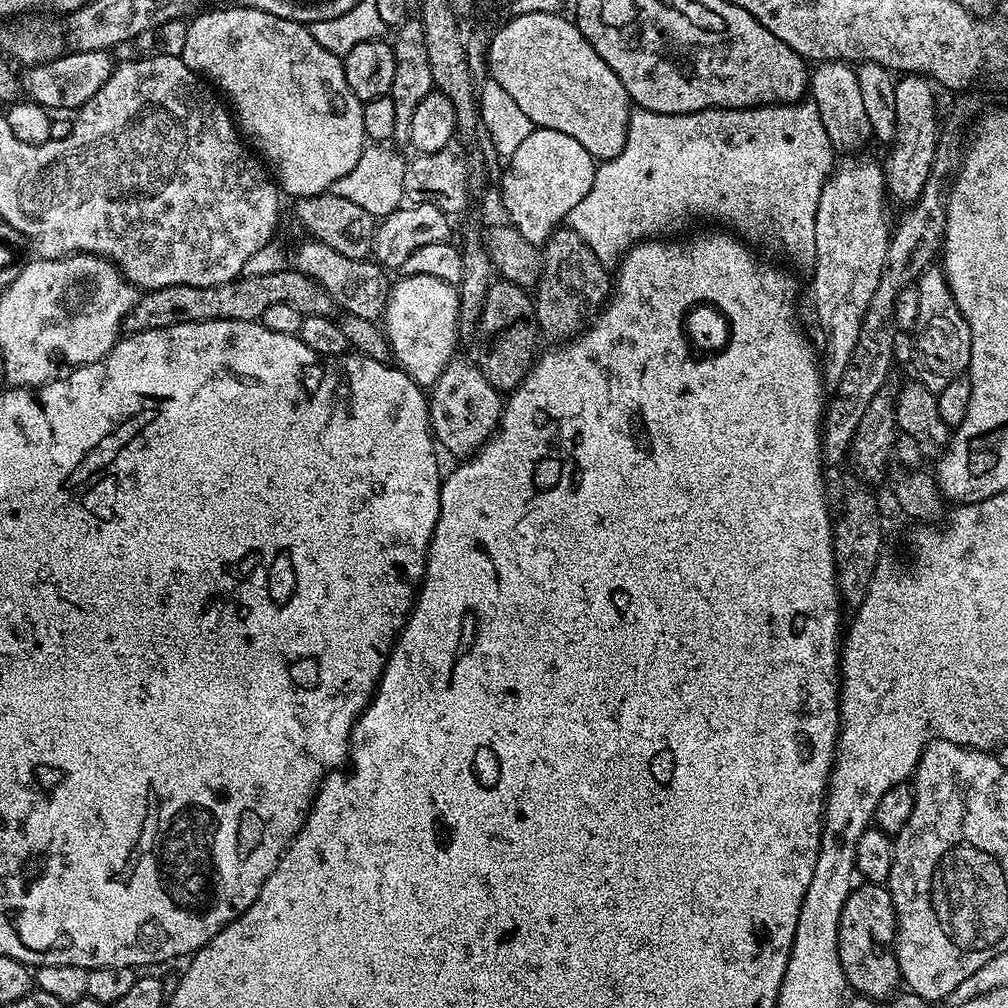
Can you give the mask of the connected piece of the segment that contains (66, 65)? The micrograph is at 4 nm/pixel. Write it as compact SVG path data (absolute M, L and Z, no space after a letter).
M107 49L102 51L75 50L64 53L58 59L41 65L31 65L21 75L21 89L23 93L36 104L49 110L72 108L78 110L89 101L106 84L114 68L115 61Z

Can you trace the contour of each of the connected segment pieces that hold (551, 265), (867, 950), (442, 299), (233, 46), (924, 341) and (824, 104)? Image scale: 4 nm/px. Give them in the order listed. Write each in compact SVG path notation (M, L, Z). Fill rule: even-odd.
M560 226L549 232L542 244L540 281L534 289L539 335L552 340L548 342L571 340L604 307L613 288L609 269L598 262L594 250L578 238L574 229Z
M860 882L853 887L838 922L838 956L853 993L877 1002L897 995L902 981L896 957L896 907L885 885Z
M426 274L400 276L389 290L382 329L391 348L391 359L400 371L421 388L431 389L449 360L457 355L460 339L459 291L453 285L442 282L442 278L430 278Z
M237 6L237 8L216 8L213 12L204 12L193 20L192 25L184 32L184 45L178 49L178 55L189 70L211 81L223 93L226 100L226 95L228 95L229 101L227 100L227 103L234 113L235 123L238 125L243 139L249 145L256 144L257 149L255 148L255 151L262 157L263 163L274 173L279 187L287 195L289 192L292 198L320 196L323 192L329 191L332 184L338 182L338 178L342 178L342 174L350 174L350 170L354 170L354 166L358 166L358 158L366 147L366 137L364 135L364 127L362 126L362 110L364 105L352 93L350 86L346 86L343 59L330 54L330 50L322 47L313 38L311 31L305 25L299 24L296 20L287 20L286 18L278 18L274 14L266 14L266 10L254 10L253 8L243 6Z
M930 266L915 282L918 290L918 318L914 335L916 348L920 353L916 356L916 372L919 383L924 384L931 392L946 390L954 378L965 375L968 363L972 357L972 335L970 326L958 310L958 302L950 290L948 280L944 277L944 269L940 266Z
M826 60L815 65L810 72L810 100L816 105L826 126L833 149L840 154L856 154L867 140L873 139L872 127L862 106L862 90L858 90L856 68L843 60ZM812 92L812 96L811 96Z

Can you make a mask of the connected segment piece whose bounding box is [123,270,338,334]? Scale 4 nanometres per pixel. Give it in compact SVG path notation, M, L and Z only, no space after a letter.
M277 270L270 274L250 276L241 275L230 282L222 282L218 286L166 286L145 291L137 299L124 319L123 331L145 332L146 330L162 330L166 326L178 326L190 322L210 322L211 320L255 320L259 321L266 309L277 302L285 306L294 306L303 316L335 317L338 307L318 281L295 270L283 272Z

